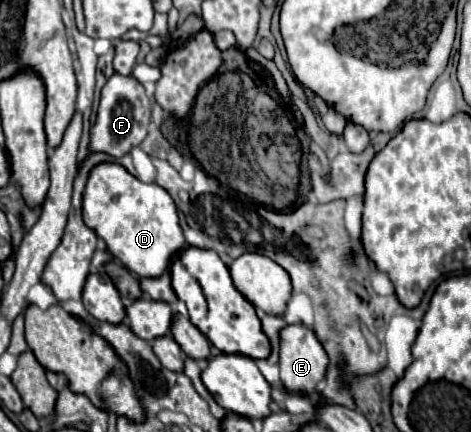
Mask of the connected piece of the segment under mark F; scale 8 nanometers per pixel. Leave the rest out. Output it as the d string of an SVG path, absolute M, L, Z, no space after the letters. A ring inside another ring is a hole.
M115 72L101 90L97 124L91 128L91 150L107 152L119 158L145 140L149 124L151 124L151 98L147 96L143 84L133 76L121 76Z

